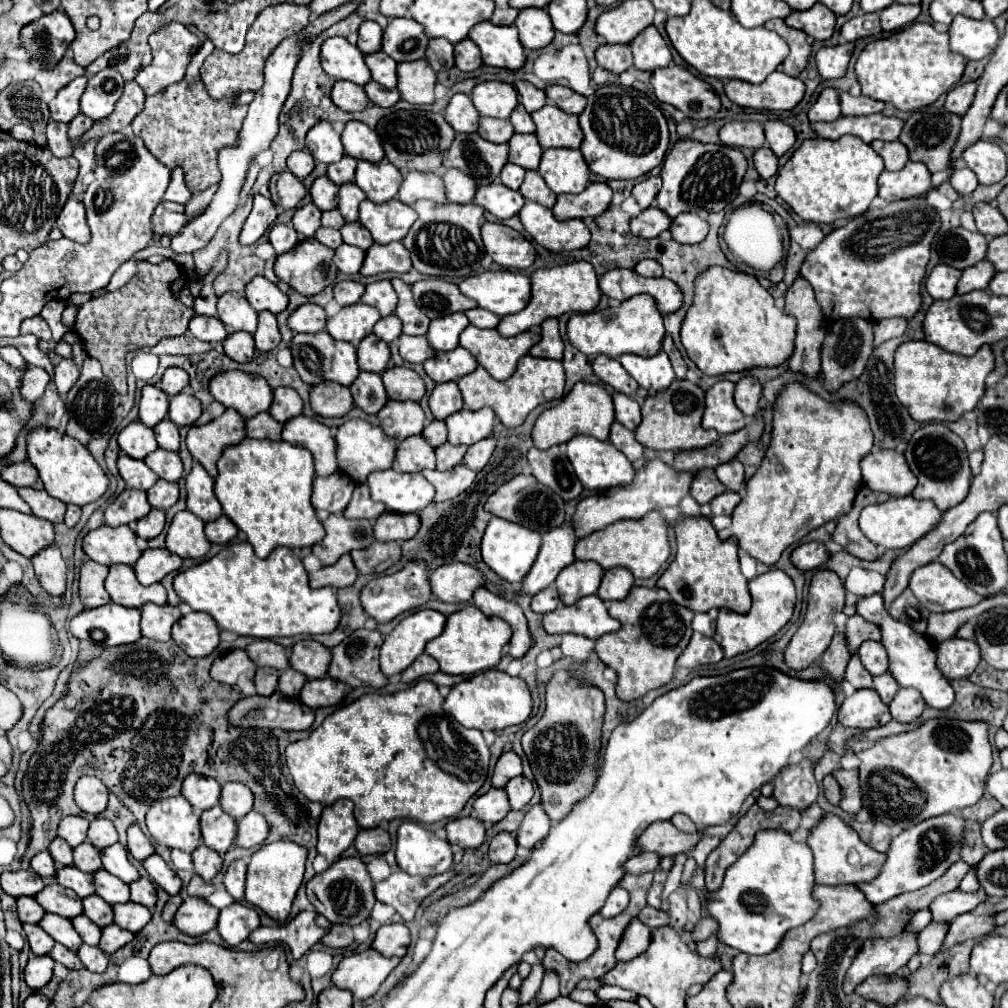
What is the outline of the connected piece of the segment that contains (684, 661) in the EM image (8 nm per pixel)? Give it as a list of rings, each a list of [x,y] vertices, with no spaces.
[[[695,632],[689,646],[679,656],[677,666],[681,666],[681,668],[697,668],[697,666],[703,666],[703,664],[715,664],[719,660],[723,660],[721,646],[711,636]]]

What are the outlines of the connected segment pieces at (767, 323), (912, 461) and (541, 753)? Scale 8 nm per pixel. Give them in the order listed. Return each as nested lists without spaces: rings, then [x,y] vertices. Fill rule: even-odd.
[[[713,266],[695,280],[695,298],[681,326],[681,342],[703,374],[721,376],[761,366],[781,366],[795,348],[795,330],[795,318],[775,308],[773,296],[755,276]]]
[[[927,424],[925,428],[917,430],[913,438],[907,444],[905,450],[907,464],[911,472],[917,476],[919,484],[913,490],[913,496],[917,500],[933,500],[941,512],[957,506],[969,492],[971,484],[971,468],[967,460],[967,450],[963,440],[953,434],[947,426],[943,424]]]
[[[569,678],[567,684],[551,680],[547,684],[545,702],[545,714],[523,734],[521,742],[541,790],[541,806],[551,822],[559,822],[571,812],[571,806],[587,796],[595,786],[605,698],[601,690]]]

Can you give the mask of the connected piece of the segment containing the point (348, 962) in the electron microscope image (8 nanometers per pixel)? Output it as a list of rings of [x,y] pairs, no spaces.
[[[369,948],[361,954],[343,958],[333,972],[333,982],[339,988],[351,990],[355,998],[365,1000],[377,992],[381,982],[399,962],[401,958],[387,958]]]

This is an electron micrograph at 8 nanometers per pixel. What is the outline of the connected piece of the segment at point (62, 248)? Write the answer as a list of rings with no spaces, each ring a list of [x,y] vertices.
[[[121,132],[115,134],[105,134],[97,146],[95,146],[95,158],[97,158],[97,168],[95,168],[95,182],[91,182],[85,190],[83,204],[87,208],[87,218],[89,218],[89,228],[91,228],[91,242],[89,244],[77,244],[71,240],[49,240],[43,246],[35,248],[29,254],[29,260],[23,264],[23,268],[1,282],[1,294],[3,300],[1,304],[41,304],[41,308],[49,300],[67,300],[75,292],[93,292],[99,288],[105,288],[115,274],[115,270],[127,262],[135,252],[143,250],[147,242],[153,236],[151,230],[151,214],[155,206],[161,202],[163,192],[169,186],[171,180],[171,170],[165,168],[143,144],[143,140],[135,134],[125,136]]]

